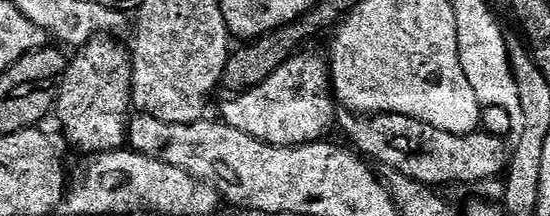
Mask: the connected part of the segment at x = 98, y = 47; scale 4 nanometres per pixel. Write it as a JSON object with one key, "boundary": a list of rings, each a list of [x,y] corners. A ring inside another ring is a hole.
{"boundary":[[[112,36],[91,38],[71,55],[60,94],[56,97],[55,117],[60,117],[64,138],[84,156],[105,154],[125,145],[132,105],[132,60]]]}

